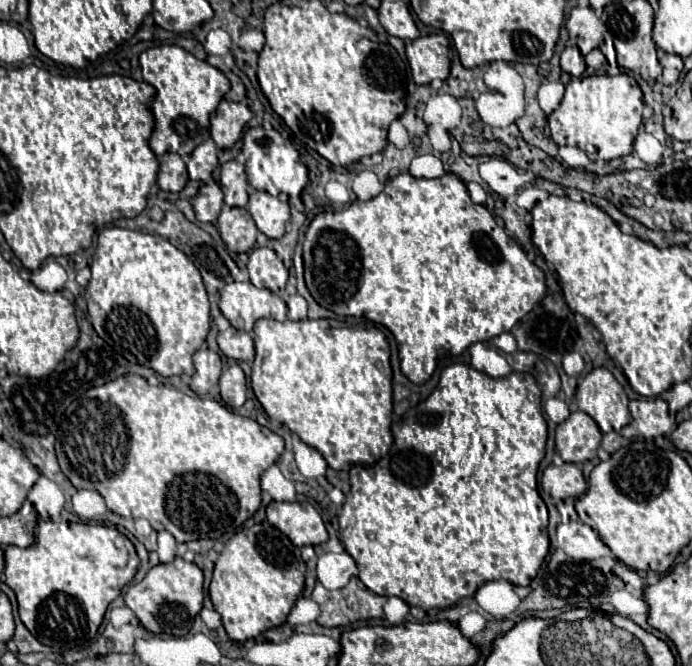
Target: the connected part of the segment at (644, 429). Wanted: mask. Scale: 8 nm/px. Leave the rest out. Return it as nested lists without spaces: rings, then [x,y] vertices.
[[[661,398],[631,400],[629,402],[631,424],[621,430],[625,438],[643,436],[643,438],[656,438],[672,430],[673,421],[669,414],[668,404]]]

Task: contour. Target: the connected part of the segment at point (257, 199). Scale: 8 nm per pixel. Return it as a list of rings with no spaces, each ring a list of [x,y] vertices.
[[[253,192],[249,196],[247,210],[251,212],[257,228],[267,238],[281,238],[289,220],[289,206],[267,192]]]

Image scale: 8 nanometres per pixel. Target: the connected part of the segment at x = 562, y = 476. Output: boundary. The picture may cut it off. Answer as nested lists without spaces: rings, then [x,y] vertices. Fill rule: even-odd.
[[[563,464],[563,466],[547,466],[541,478],[541,486],[553,498],[575,498],[587,490],[587,482],[583,472],[577,464]]]

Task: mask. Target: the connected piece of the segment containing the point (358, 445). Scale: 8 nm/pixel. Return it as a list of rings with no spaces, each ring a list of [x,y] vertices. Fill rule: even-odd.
[[[261,318],[255,322],[255,350],[257,356],[253,360],[253,372],[251,372],[251,386],[253,392],[257,396],[257,400],[261,402],[261,406],[265,408],[265,412],[269,414],[269,418],[285,424],[293,434],[297,434],[301,438],[301,442],[305,442],[307,446],[313,446],[333,470],[349,470],[355,464],[375,464],[381,456],[387,454],[389,446],[393,444],[393,436],[391,436],[391,364],[389,364],[389,342],[385,338],[385,334],[379,328],[371,328],[371,330],[361,330],[361,328],[331,328],[327,326],[323,320],[301,320],[301,322],[277,322],[271,318]]]

